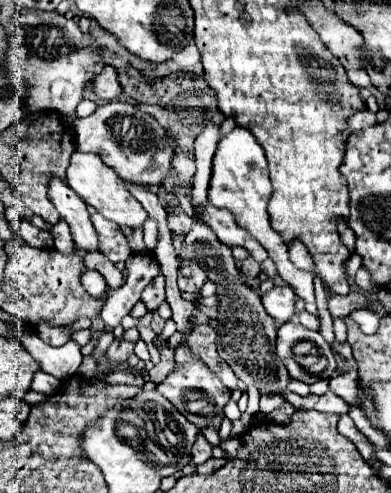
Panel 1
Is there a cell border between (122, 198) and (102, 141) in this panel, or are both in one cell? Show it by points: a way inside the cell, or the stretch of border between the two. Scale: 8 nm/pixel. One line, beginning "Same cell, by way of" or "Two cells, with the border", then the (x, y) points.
Two cells, with the border (76, 151), (98, 154), (103, 159), (103, 162), (105, 162), (105, 164), (108, 167), (111, 167), (113, 170), (115, 170), (115, 172), (127, 183)

